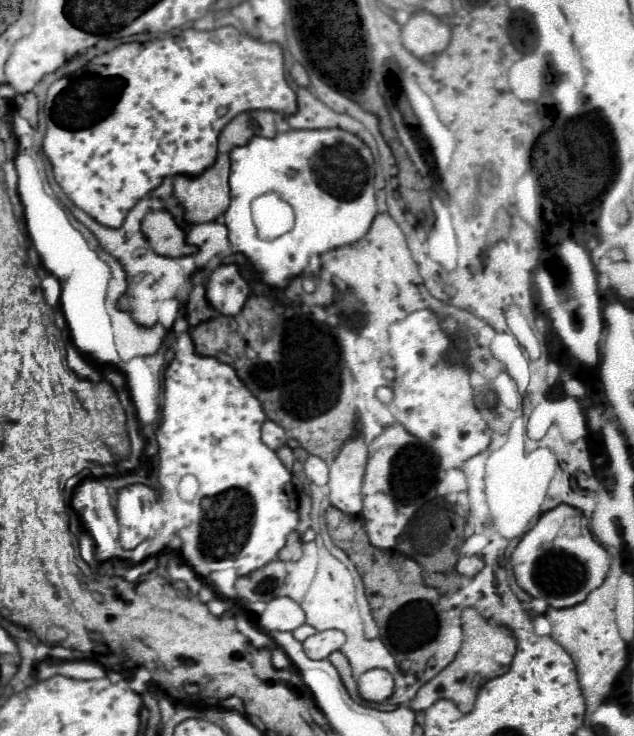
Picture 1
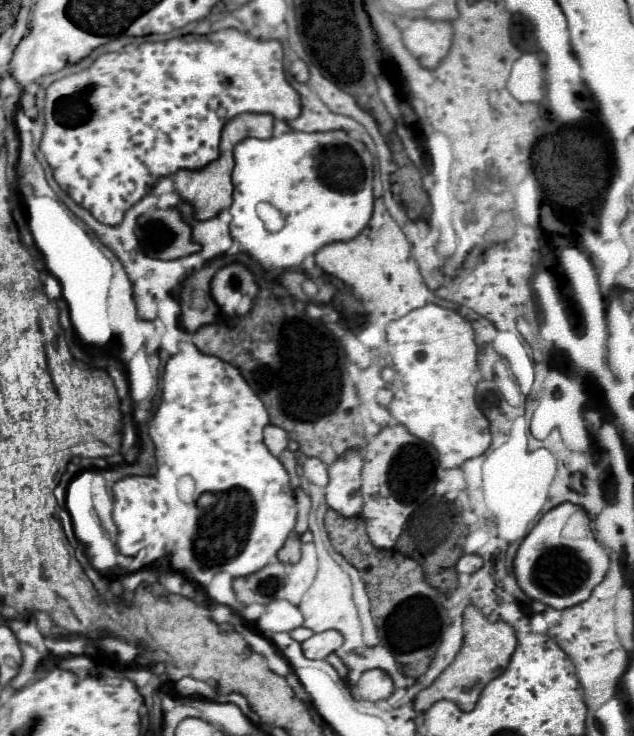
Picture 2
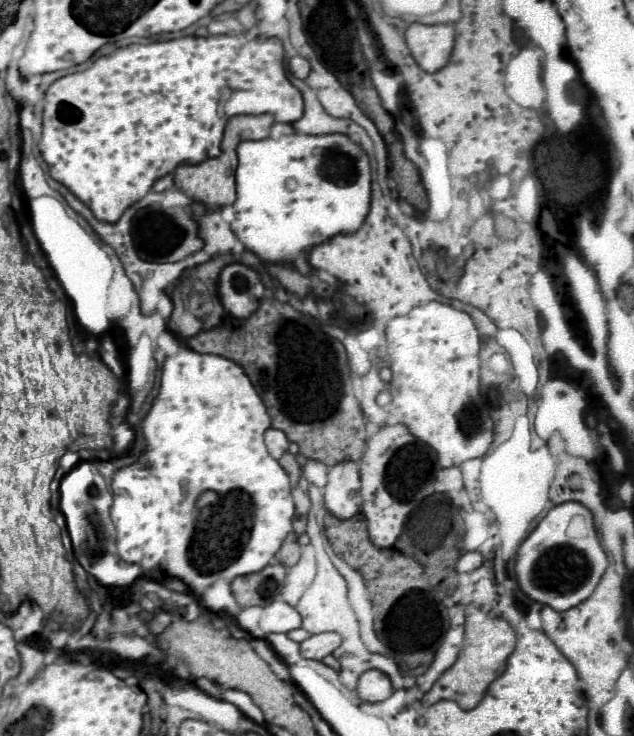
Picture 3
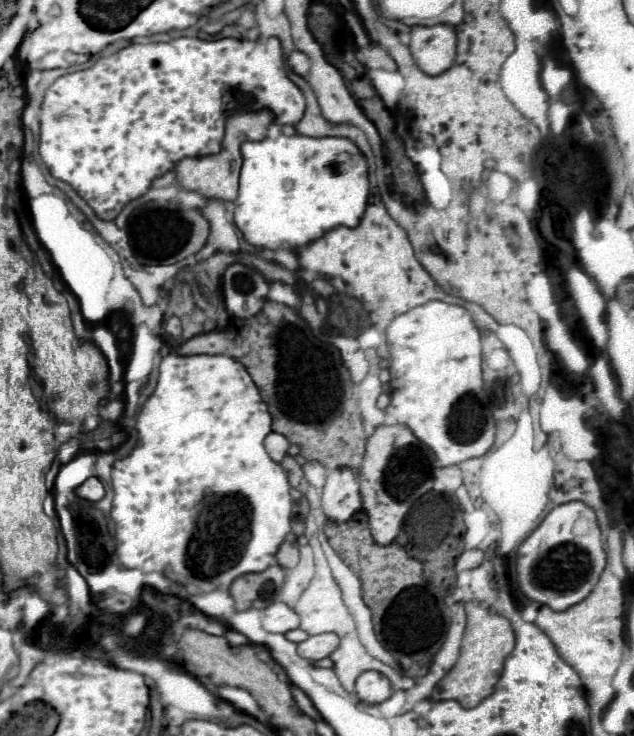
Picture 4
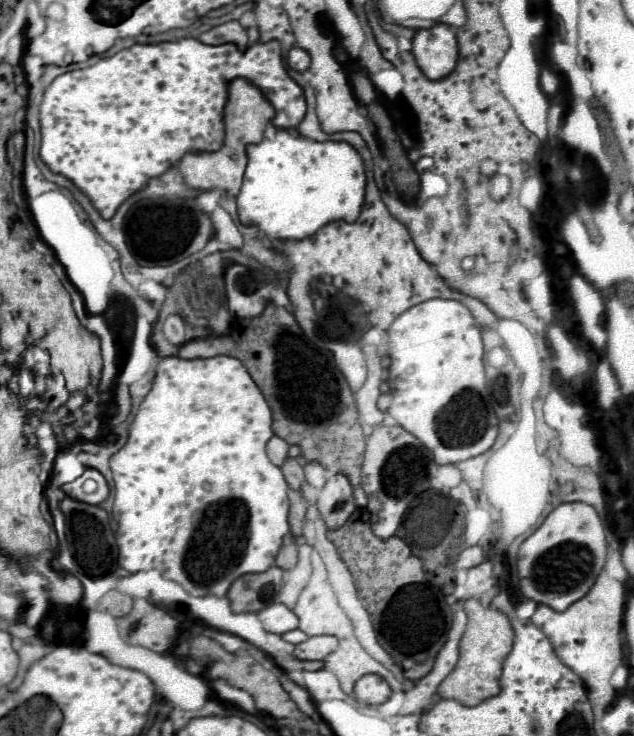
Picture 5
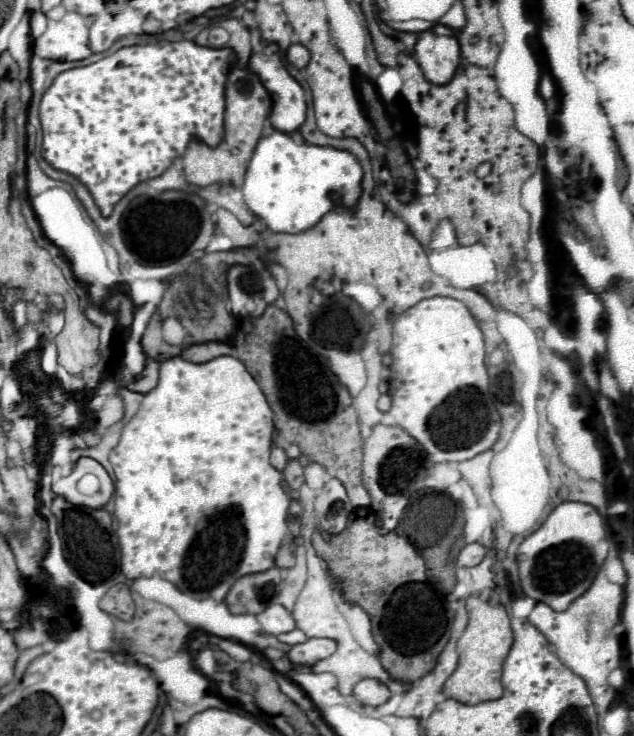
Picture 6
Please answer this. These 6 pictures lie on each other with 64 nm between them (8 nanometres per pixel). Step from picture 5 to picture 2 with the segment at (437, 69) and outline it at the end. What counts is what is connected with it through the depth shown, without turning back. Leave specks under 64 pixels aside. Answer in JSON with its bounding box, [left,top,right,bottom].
[402,18,452,68]

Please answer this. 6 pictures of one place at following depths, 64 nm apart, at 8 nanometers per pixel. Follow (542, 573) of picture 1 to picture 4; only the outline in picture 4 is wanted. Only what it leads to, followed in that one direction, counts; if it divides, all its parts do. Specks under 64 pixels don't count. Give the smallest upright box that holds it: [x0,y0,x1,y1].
[518,502,606,612]

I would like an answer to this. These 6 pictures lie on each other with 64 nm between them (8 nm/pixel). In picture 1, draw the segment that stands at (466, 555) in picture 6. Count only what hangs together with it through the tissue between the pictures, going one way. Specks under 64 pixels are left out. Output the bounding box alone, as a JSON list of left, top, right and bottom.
[456,556,484,578]

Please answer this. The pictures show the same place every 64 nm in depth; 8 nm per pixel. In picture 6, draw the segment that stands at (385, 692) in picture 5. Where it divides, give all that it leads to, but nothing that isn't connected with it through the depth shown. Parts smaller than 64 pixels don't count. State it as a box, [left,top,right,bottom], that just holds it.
[354,680,390,706]

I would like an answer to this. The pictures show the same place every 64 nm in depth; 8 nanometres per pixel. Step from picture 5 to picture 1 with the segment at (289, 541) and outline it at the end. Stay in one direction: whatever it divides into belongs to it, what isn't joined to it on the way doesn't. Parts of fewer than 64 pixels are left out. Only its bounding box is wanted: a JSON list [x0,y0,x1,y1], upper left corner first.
[278,532,302,562]

